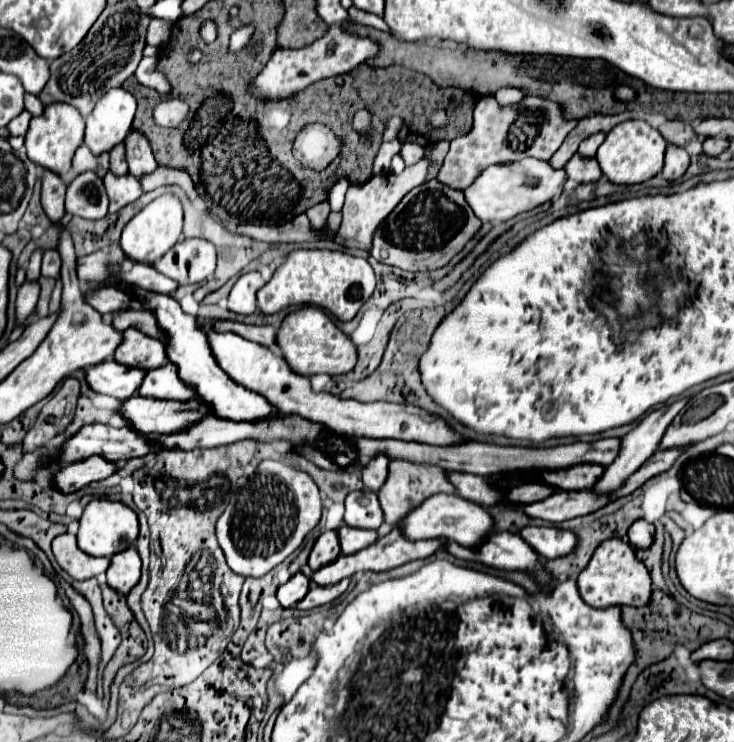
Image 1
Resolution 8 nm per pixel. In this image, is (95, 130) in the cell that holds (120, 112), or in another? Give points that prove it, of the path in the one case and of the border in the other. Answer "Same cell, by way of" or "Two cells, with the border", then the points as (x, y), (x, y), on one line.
Same cell, by way of (95, 128)

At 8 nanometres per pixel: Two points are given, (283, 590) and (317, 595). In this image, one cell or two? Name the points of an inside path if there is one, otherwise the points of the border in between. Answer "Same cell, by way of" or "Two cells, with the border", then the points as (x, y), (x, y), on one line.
Two cells, with the border (294, 609), (294, 607), (306, 596), (306, 593), (308, 593), (309, 591), (309, 584), (312, 583)

